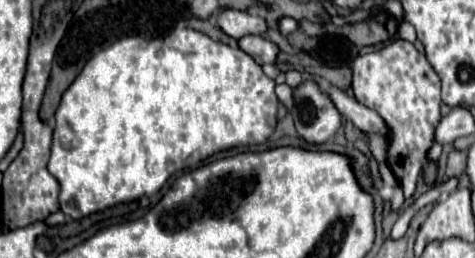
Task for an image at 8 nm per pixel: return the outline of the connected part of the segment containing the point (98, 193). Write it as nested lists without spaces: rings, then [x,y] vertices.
[[[176,23],[174,29],[160,39],[144,39],[140,35],[124,37],[118,43],[112,43],[110,47],[102,49],[98,55],[94,55],[80,75],[74,79],[74,83],[68,87],[68,91],[62,95],[62,101],[56,109],[56,127],[54,127],[54,139],[52,139],[52,155],[48,161],[48,171],[58,179],[60,183],[60,209],[72,219],[82,219],[86,215],[92,215],[96,211],[104,211],[108,207],[114,207],[118,203],[136,201],[138,197],[154,195],[160,191],[160,187],[168,181],[170,175],[176,171],[182,171],[194,163],[200,163],[208,159],[210,155],[238,147],[238,145],[250,145],[250,143],[264,143],[278,123],[278,97],[274,93],[274,79],[266,77],[254,59],[246,55],[238,47],[230,47],[218,41],[212,41],[208,35],[188,29],[182,23]]]

